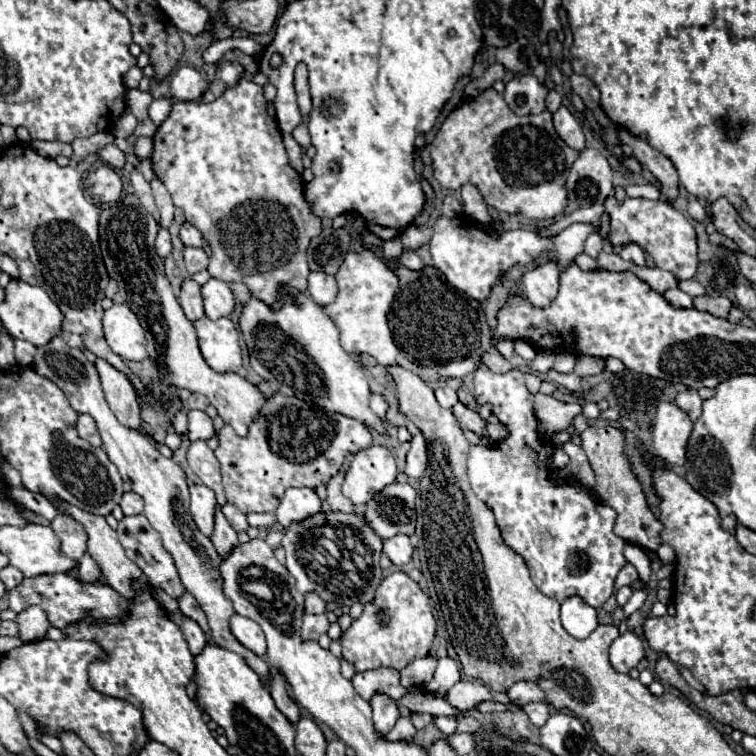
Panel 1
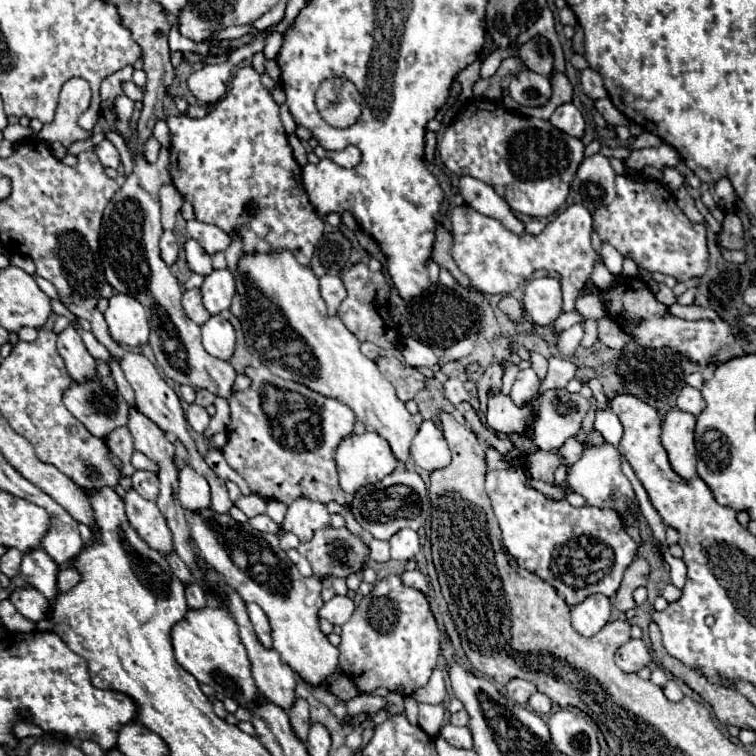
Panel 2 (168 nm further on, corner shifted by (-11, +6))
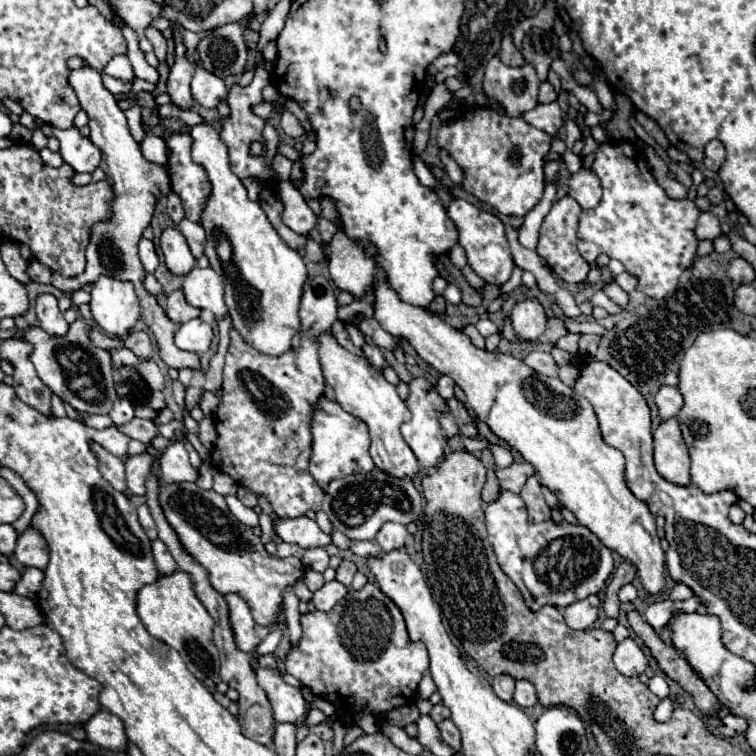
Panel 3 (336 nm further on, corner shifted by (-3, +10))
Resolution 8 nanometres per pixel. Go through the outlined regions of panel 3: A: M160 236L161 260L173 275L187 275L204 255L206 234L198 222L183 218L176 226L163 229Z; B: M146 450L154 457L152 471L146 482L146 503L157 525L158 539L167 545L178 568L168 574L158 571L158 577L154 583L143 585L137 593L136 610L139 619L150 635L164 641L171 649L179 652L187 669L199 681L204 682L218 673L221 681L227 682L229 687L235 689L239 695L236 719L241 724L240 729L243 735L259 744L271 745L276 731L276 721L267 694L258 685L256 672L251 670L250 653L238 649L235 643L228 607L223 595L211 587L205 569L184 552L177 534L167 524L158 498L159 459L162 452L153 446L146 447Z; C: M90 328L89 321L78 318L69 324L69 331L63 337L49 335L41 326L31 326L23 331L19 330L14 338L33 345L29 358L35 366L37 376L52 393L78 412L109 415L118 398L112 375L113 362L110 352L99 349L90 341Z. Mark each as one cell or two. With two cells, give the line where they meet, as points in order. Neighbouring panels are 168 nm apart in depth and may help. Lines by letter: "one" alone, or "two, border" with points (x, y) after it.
A: two, border (176, 225), (176, 228), (184, 236), (187, 247), (195, 260)
B: two, border (177, 568), (191, 577), (197, 598), (214, 620), (212, 642), (219, 655), (218, 673)
C: one

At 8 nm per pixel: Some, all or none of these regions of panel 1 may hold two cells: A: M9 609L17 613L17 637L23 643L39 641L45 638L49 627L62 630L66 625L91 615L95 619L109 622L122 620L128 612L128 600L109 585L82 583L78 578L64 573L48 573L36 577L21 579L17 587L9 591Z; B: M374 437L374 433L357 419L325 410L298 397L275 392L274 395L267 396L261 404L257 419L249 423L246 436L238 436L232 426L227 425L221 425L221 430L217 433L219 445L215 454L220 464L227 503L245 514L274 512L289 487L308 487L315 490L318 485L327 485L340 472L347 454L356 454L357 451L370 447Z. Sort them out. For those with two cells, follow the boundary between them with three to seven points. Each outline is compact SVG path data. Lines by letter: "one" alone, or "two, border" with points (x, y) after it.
A: two, border (17, 614), (26, 606), (36, 604), (44, 612), (51, 625)
B: one

